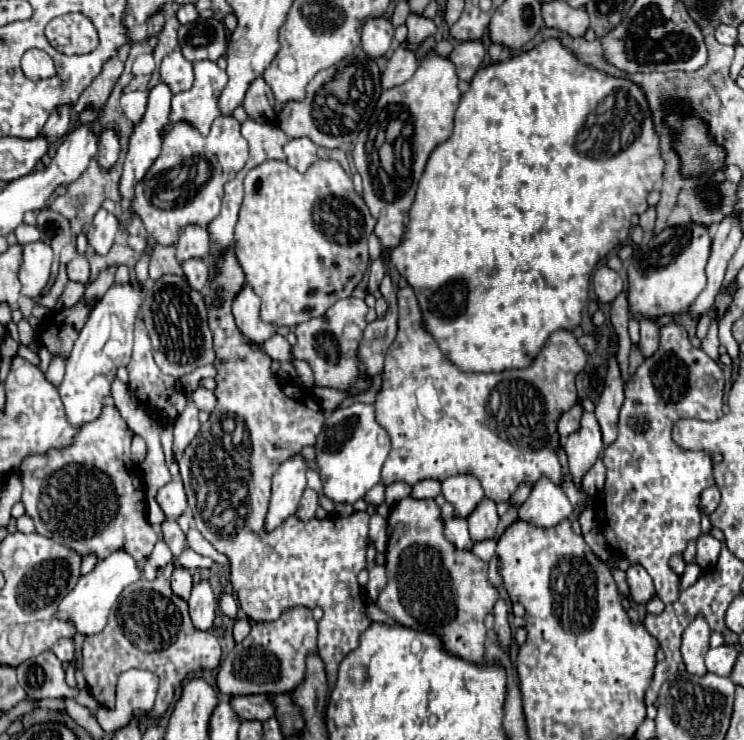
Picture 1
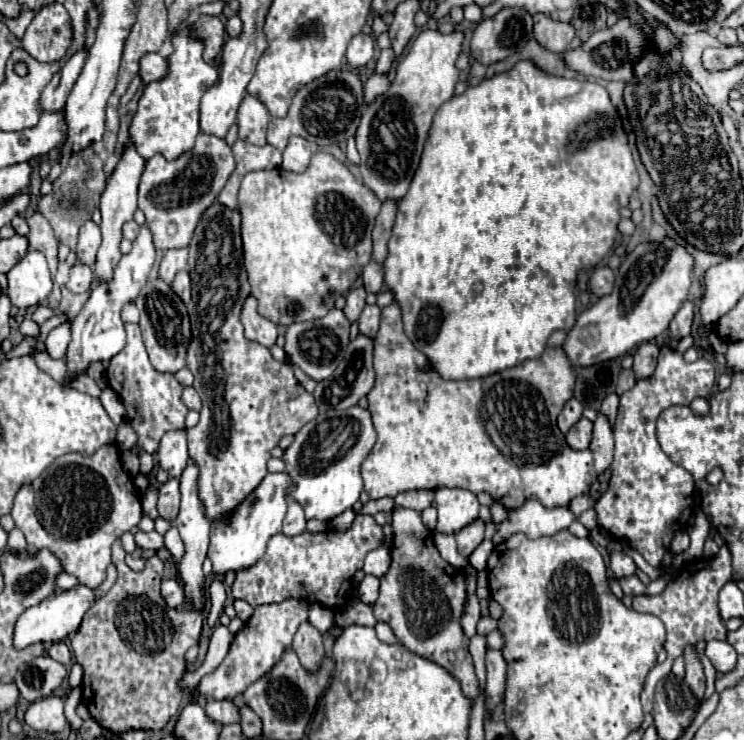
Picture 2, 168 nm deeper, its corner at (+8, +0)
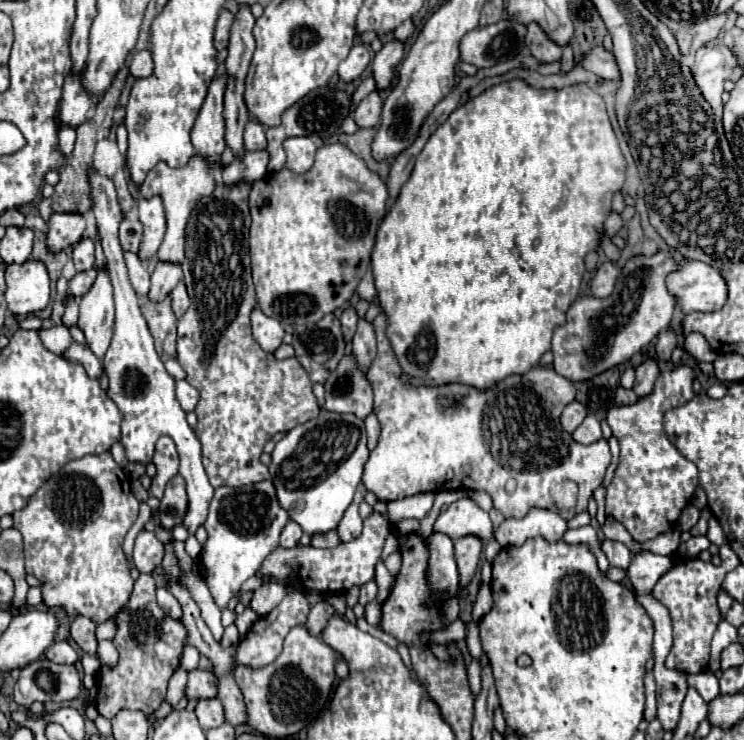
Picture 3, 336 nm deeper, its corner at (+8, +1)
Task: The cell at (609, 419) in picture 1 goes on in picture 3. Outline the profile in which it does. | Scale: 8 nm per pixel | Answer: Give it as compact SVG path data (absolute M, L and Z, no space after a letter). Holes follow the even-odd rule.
M377 314L377 318L373 320L373 328L375 328L375 336L377 336L377 356L373 360L373 364L369 366L367 370L367 380L375 392L375 416L379 418L379 424L381 424L381 436L379 436L379 444L377 448L371 452L369 456L369 462L365 464L365 472L363 472L363 482L367 486L369 492L377 494L379 500L383 502L391 502L391 500L399 500L399 498L407 498L407 496L413 496L413 494L421 494L421 492L443 492L443 490L483 490L487 492L491 498L493 498L493 506L505 516L505 518L521 518L525 516L525 512L529 512L529 508L547 508L547 510L557 510L551 496L549 496L549 490L553 486L557 486L559 482L563 482L565 478L571 478L579 484L579 500L577 500L577 508L575 512L567 514L567 518L571 518L573 514L579 514L583 510L587 510L587 500L593 496L593 490L597 490L605 478L605 472L611 464L611 452L609 452L609 444L607 440L599 440L595 444L589 444L589 446L583 446L583 444L577 444L575 440L565 440L565 432L559 424L559 414L563 412L563 408L573 402L573 396L575 396L575 386L573 382L565 380L563 376L559 376L553 366L535 366L533 370L529 370L527 374L515 374L515 376L509 376L505 380L501 380L499 384L495 384L493 388L481 392L473 386L465 386L465 384L445 384L445 386L439 386L439 388L417 388L417 386L411 386L411 384L405 384L399 380L399 374L401 374L401 366L397 364L397 358L393 356L393 350L391 350L391 344L385 336L385 314Z

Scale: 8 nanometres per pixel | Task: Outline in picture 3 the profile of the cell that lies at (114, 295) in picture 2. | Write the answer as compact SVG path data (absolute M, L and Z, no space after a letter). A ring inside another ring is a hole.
M153 196L149 200L147 198L139 200L139 220L145 226L139 258L147 260L159 250L163 234L165 234L165 210L159 196Z

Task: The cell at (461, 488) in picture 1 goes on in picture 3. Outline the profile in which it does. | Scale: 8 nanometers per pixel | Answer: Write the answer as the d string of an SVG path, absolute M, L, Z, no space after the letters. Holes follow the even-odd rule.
M461 498L453 502L445 512L441 512L435 522L435 530L445 532L451 540L459 540L463 536L489 540L493 536L489 514L469 498Z

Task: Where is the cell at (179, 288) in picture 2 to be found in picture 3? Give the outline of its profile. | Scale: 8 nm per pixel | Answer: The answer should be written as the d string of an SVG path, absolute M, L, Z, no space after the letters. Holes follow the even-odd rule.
M179 282L175 286L175 290L171 292L171 302L173 302L175 316L181 318L187 312L187 308L189 308L189 296L187 296L187 290L185 290L185 284L183 282Z

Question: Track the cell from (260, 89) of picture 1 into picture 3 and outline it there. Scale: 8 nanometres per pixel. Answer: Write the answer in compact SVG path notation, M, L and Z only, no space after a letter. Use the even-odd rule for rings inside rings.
M251 120L245 126L245 150L265 150L265 146L265 128L257 120Z

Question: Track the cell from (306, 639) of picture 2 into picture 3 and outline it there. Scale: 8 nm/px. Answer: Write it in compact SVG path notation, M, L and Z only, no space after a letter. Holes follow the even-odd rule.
M317 602L315 606L311 606L311 612L309 612L309 618L307 618L307 628L309 632L313 632L315 636L319 636L329 620L329 616L335 614L335 608L329 604L329 602Z

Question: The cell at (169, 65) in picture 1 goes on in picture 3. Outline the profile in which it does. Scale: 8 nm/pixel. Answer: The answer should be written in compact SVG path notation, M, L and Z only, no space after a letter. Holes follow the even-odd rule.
M149 50L135 52L135 56L133 56L133 60L131 60L131 66L129 66L129 72L131 72L135 78L151 76L151 72L153 72L153 58L151 58L151 52L149 52Z

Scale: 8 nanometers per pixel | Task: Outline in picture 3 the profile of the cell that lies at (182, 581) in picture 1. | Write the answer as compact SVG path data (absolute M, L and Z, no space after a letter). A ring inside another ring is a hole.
M157 588L157 604L163 608L163 612L167 616L171 616L173 620L181 620L181 604L177 602L177 598L169 592L169 588Z

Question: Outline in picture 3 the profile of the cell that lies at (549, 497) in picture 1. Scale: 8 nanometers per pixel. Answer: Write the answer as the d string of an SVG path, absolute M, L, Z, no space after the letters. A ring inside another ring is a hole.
M531 508L523 518L505 520L495 530L495 540L501 546L521 546L525 540L543 536L547 542L559 542L567 530L567 522L551 510Z

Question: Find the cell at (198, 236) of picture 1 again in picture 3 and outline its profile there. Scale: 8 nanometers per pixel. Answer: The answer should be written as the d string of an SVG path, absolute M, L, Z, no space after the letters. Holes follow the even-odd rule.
M157 262L153 274L151 274L151 290L147 294L149 300L157 302L171 294L171 290L177 286L177 282L183 278L179 264L165 264Z

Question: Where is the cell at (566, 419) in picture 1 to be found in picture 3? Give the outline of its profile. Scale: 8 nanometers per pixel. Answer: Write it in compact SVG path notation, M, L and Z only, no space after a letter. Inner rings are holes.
M571 402L563 414L561 414L561 426L567 430L567 432L573 432L587 416L587 410L581 402Z

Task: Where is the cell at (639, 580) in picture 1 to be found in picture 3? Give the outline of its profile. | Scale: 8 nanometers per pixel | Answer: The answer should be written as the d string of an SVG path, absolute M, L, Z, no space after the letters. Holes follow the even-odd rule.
M605 538L601 542L601 548L603 548L603 552L605 552L605 556L607 556L607 560L609 560L611 566L617 566L617 568L623 568L623 570L629 566L631 552L629 552L629 548L625 544Z

